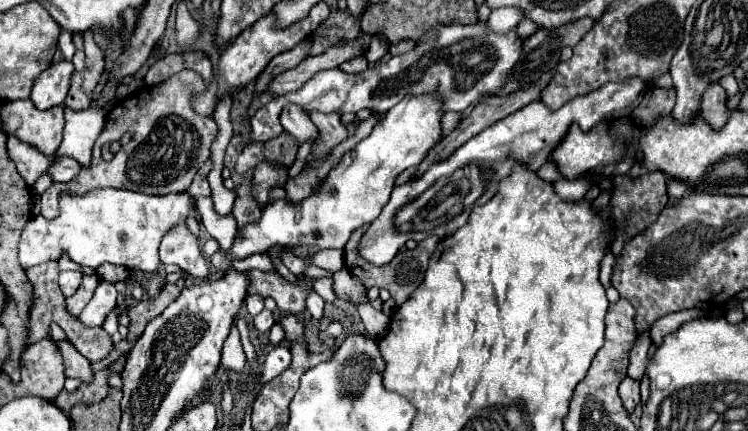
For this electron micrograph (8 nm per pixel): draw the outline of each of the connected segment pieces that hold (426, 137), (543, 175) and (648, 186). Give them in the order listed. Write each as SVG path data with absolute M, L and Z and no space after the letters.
M404 97L392 107L382 123L362 139L356 149L348 151L342 161L328 173L326 181L316 193L310 193L304 201L294 203L290 199L276 199L262 209L260 221L240 227L234 245L224 251L218 249L212 257L212 265L226 273L236 259L246 259L254 253L268 253L272 247L318 247L318 249L342 249L350 235L376 219L376 213L390 199L394 179L406 167L418 165L426 153L442 139L440 135L440 101L436 97Z
M551 161L546 162L537 171L537 175L541 179L544 179L544 181L550 181L550 182L553 182L559 179L565 179L564 176L557 169L556 165Z
M646 171L640 177L630 177L630 175L616 175L612 179L612 221L616 221L616 237L612 241L612 253L614 257L620 257L624 245L632 241L638 233L648 229L652 225L660 211L668 203L668 193L666 193L666 175L664 171Z

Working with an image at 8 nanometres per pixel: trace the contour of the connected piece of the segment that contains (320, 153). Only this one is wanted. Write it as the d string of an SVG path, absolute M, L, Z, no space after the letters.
M312 111L310 119L314 121L314 125L318 127L320 139L314 145L314 157L324 157L328 155L328 151L332 147L336 147L340 141L344 141L348 137L346 127L340 123L340 115L338 113L320 113L320 111Z

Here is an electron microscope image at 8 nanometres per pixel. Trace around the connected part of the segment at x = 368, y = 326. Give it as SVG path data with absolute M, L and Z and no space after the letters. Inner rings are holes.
M370 304L353 306L357 309L366 331L372 338L380 339L386 335L390 323L388 316Z

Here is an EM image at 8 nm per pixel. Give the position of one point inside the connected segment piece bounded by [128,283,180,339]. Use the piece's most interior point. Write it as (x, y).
(141, 314)

